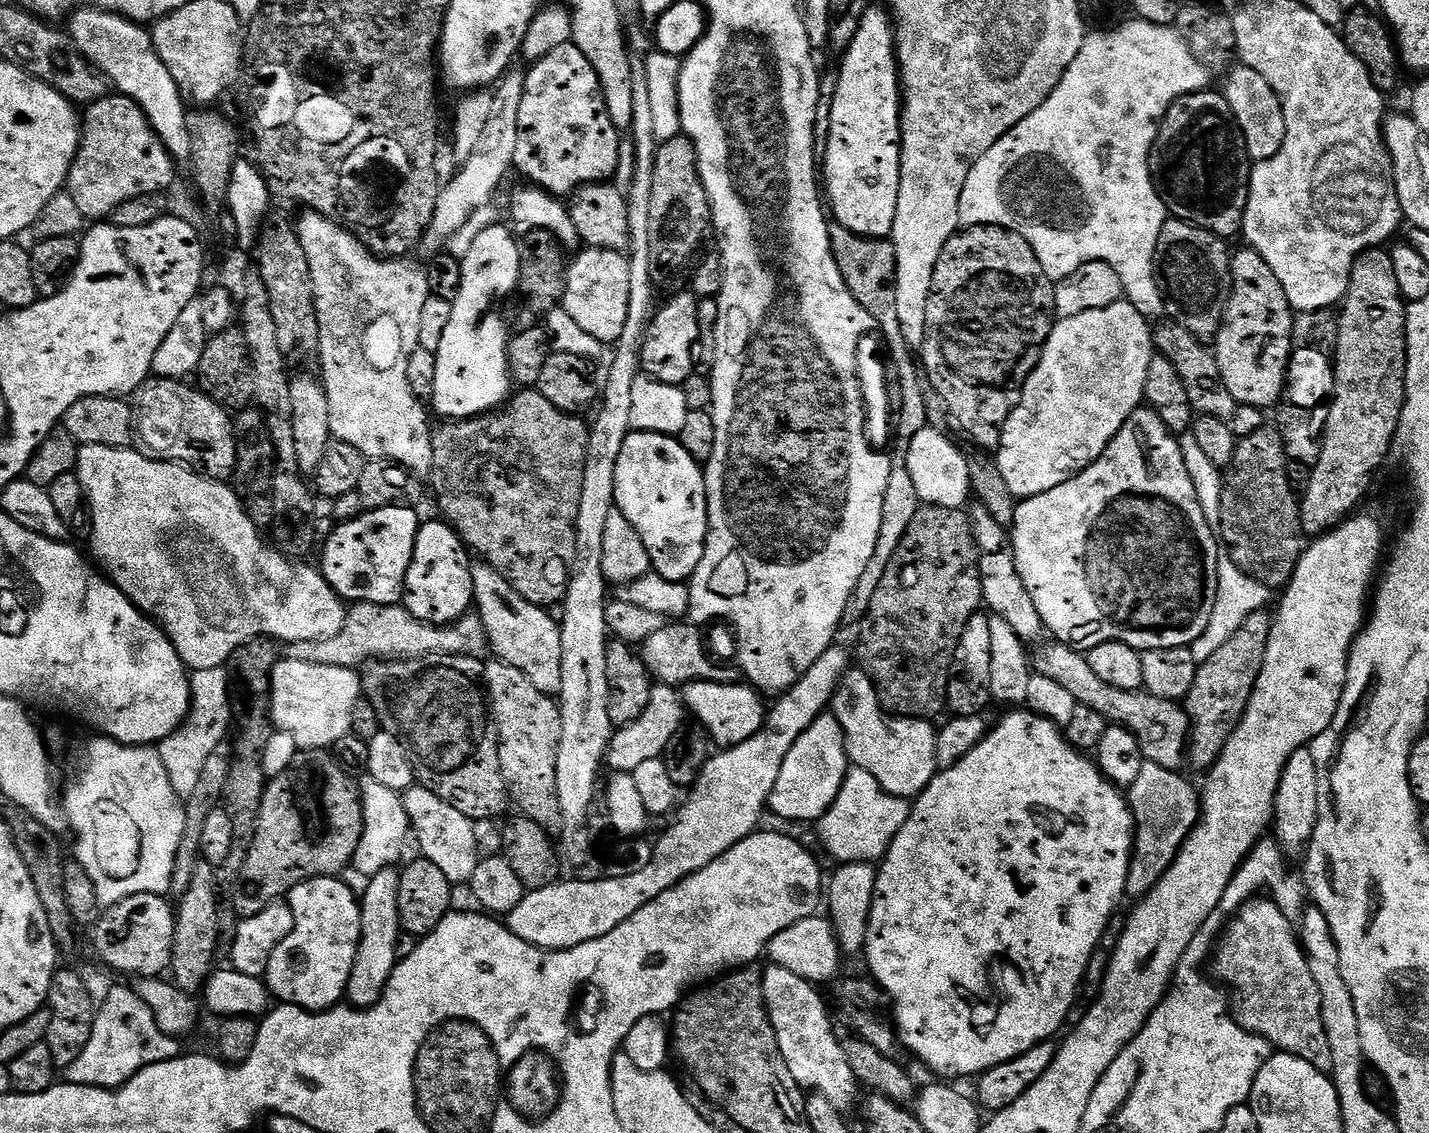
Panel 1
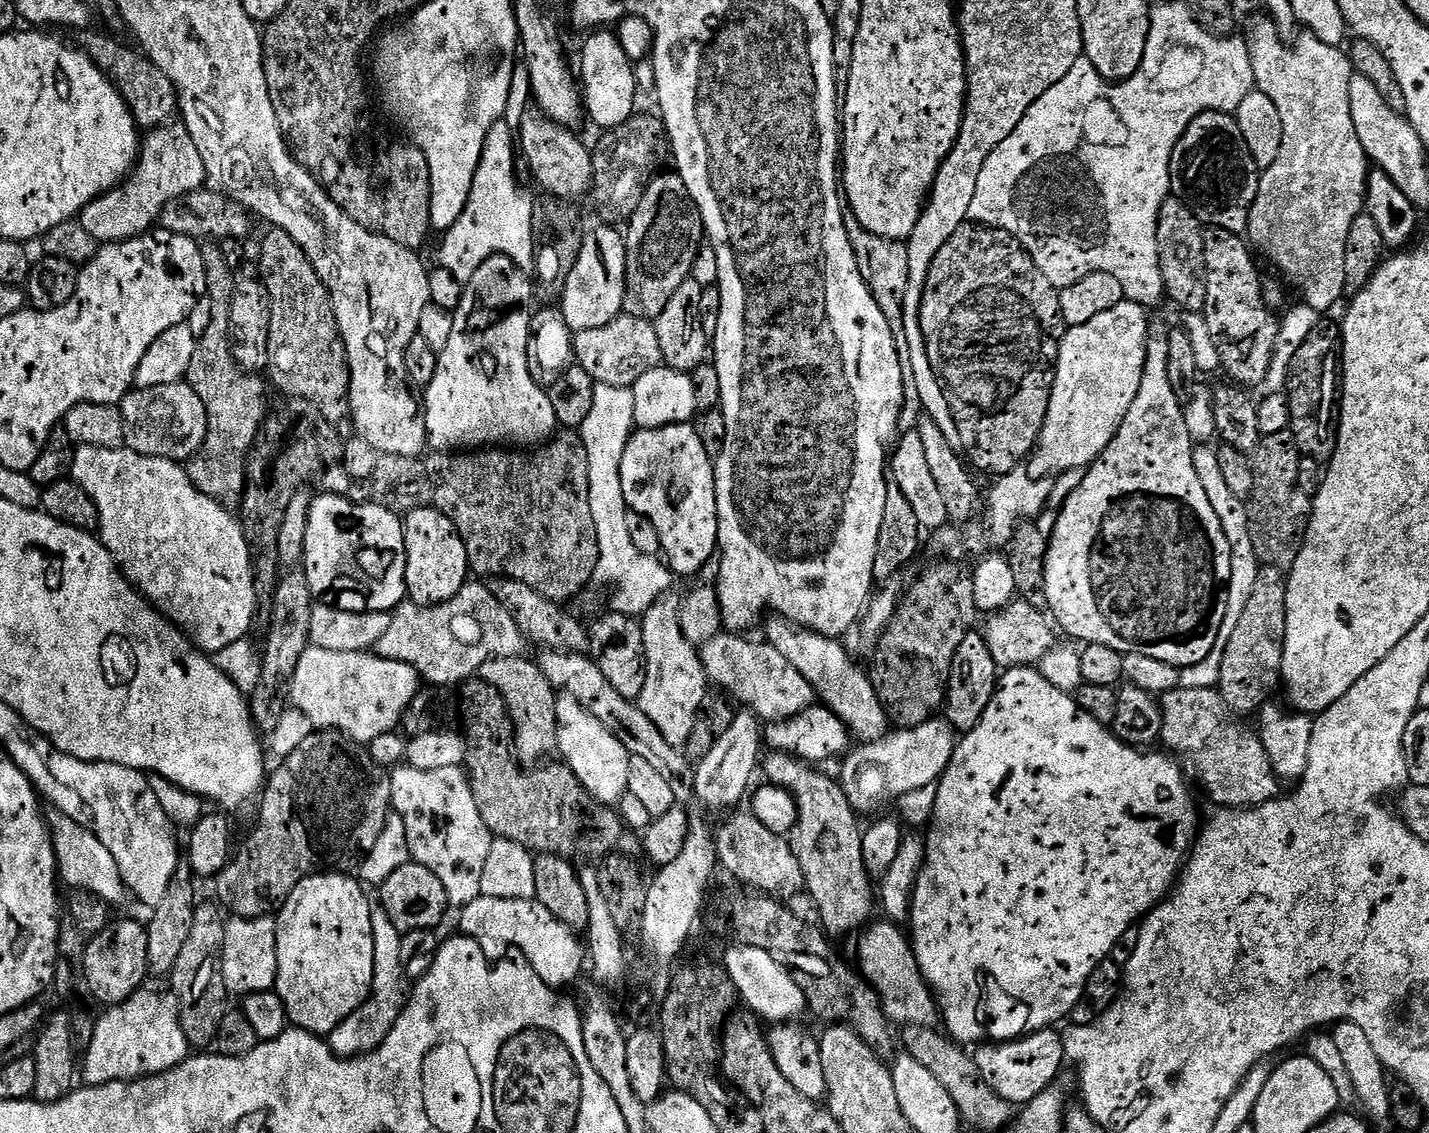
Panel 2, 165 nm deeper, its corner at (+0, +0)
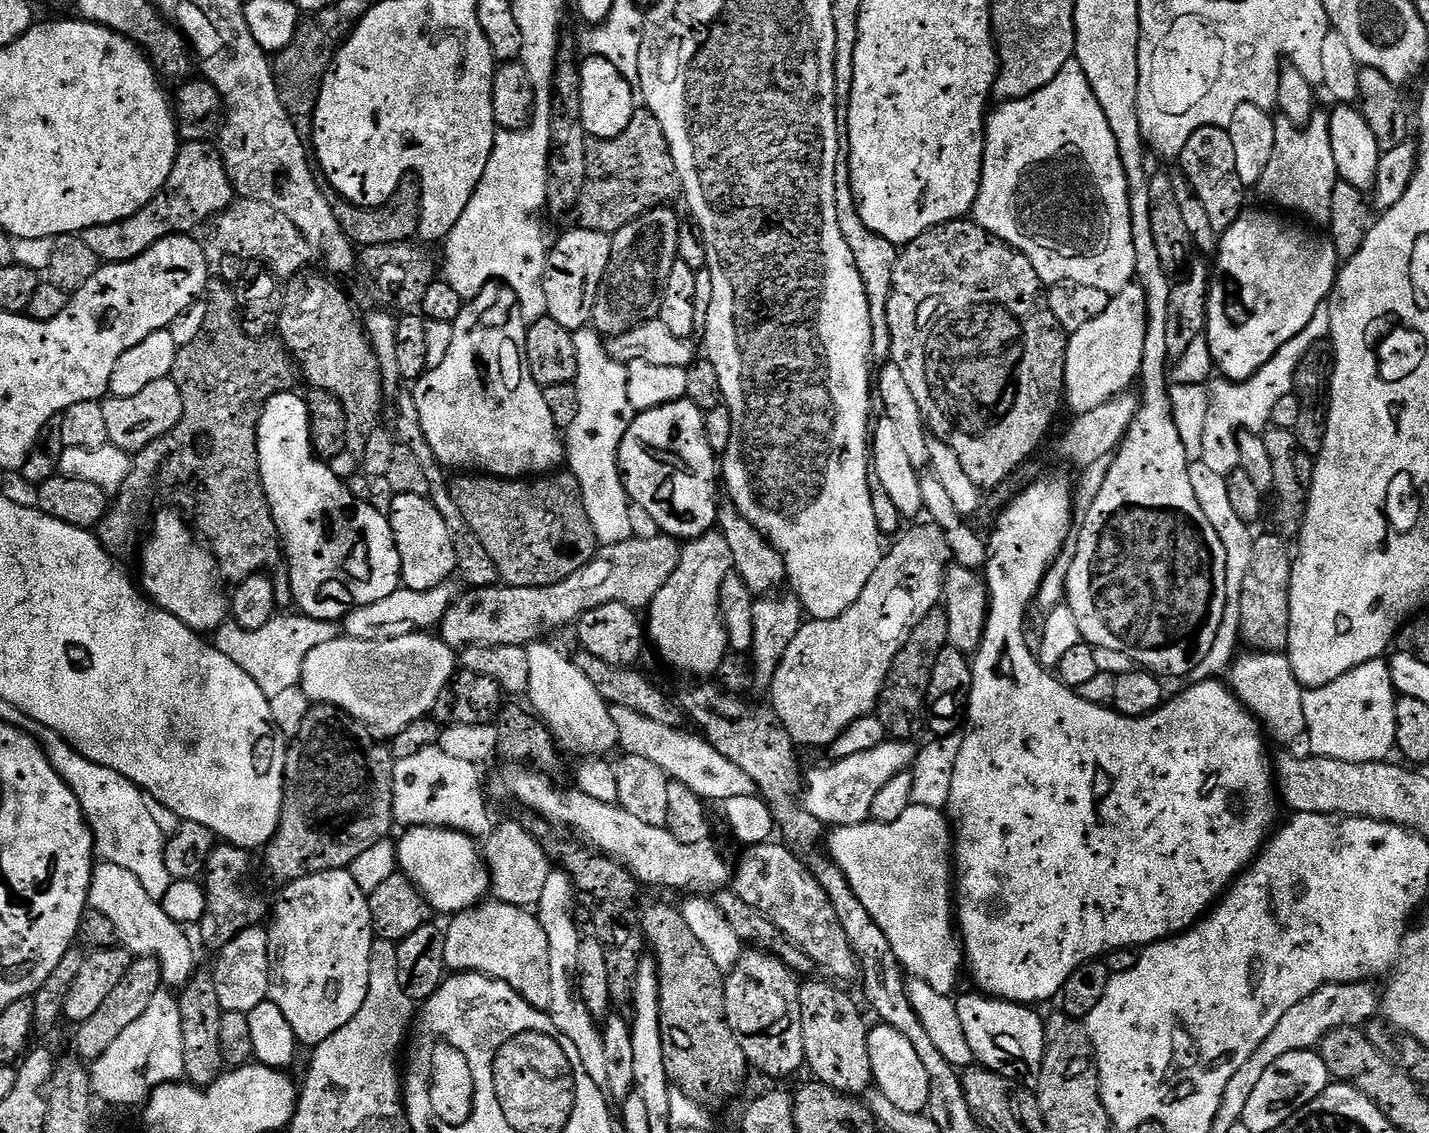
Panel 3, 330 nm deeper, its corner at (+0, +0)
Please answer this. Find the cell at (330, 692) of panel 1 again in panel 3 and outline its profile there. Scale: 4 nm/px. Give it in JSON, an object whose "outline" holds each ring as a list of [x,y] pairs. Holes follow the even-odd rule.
{"outline":[[[411,632],[409,636],[390,638],[386,642],[337,638],[322,642],[322,646],[310,650],[302,666],[299,687],[303,688],[312,704],[333,704],[348,716],[353,716],[377,733],[385,732],[385,737],[391,738],[397,736],[406,726],[410,726],[410,722],[423,720],[431,713],[442,690],[452,683],[452,677],[457,671],[457,653],[436,634]]]}

